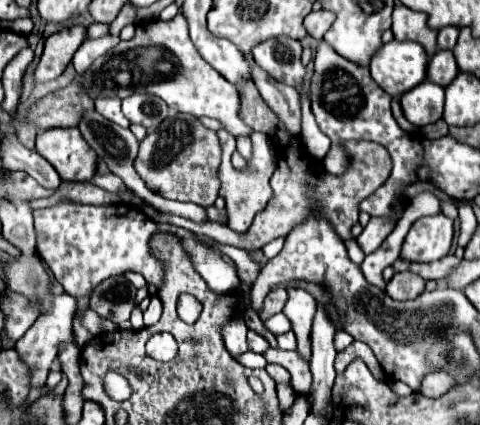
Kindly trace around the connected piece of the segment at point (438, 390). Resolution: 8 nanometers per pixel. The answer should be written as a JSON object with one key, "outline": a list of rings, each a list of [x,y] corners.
{"outline":[[[430,372],[426,374],[426,378],[422,378],[422,386],[420,386],[420,394],[428,396],[428,398],[438,398],[442,394],[446,394],[450,390],[450,386],[454,386],[454,378],[450,378],[446,372]]]}

